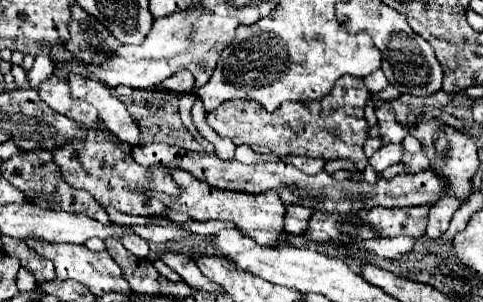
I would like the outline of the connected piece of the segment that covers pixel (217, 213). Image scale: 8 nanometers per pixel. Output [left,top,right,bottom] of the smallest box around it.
[172,171,286,245]

